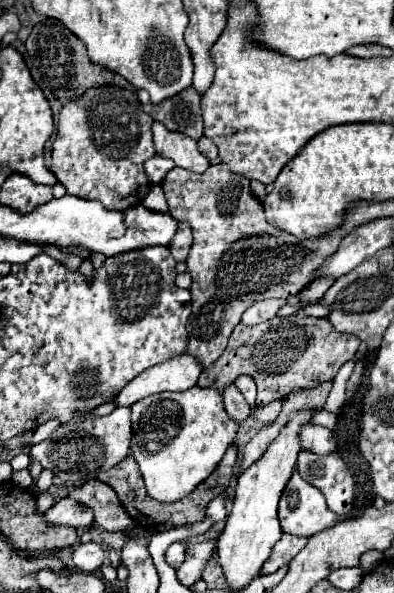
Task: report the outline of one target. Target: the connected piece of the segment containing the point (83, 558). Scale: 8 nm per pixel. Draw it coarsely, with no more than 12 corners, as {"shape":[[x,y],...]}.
{"shape":[[96,542],[78,544],[74,566],[96,572],[104,562],[104,550]]}

